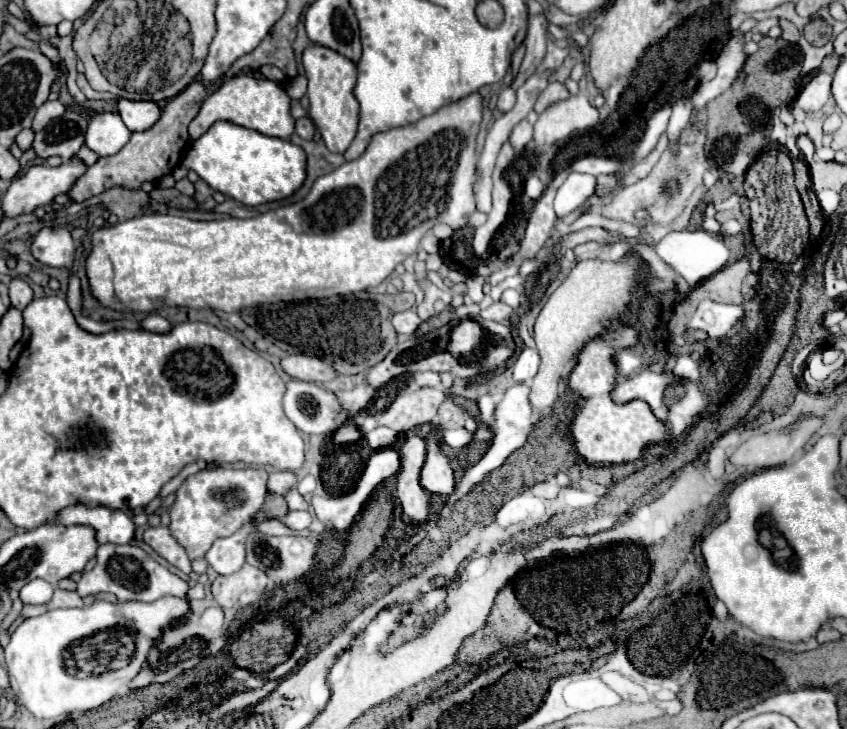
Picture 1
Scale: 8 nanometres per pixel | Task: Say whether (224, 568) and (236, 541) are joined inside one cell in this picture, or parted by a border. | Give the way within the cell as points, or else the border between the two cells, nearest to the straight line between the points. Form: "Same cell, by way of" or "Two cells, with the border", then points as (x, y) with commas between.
Same cell, by way of (227, 553)

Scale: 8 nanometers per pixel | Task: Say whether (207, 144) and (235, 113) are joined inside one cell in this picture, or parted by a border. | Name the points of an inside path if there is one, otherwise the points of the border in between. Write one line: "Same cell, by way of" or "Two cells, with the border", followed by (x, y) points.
Two cells, with the border (190, 141), (195, 141), (198, 137), (201, 137), (216, 121), (230, 121), (230, 123), (253, 129), (258, 133), (262, 133), (262, 135), (289, 140)

